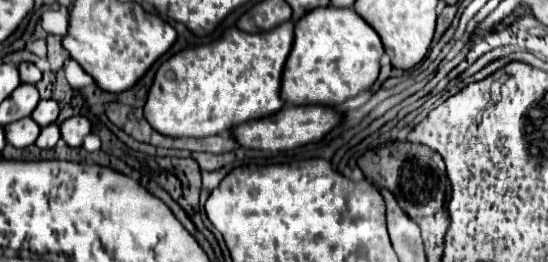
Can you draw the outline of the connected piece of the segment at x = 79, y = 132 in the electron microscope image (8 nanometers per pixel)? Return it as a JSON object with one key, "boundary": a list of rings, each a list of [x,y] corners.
{"boundary":[[[72,116],[60,124],[60,132],[70,148],[82,146],[82,140],[90,134],[90,120],[86,116]]]}

